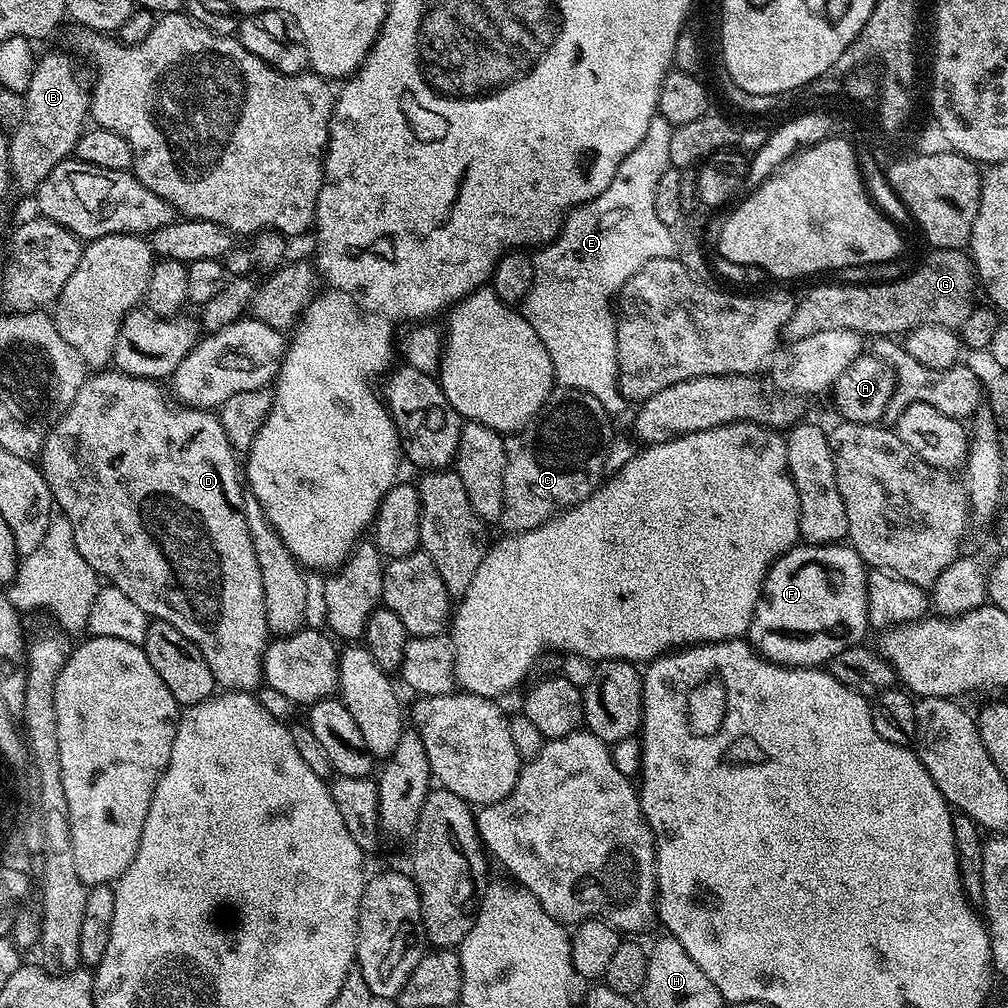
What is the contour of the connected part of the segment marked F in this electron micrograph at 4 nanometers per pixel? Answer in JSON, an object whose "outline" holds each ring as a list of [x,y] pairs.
{"outline":[[[797,543],[783,556],[779,556],[768,569],[764,591],[756,603],[754,618],[750,622],[746,639],[753,649],[773,664],[790,668],[815,668],[827,665],[842,650],[859,645],[870,632],[868,623],[868,573],[863,558],[847,543]]]}

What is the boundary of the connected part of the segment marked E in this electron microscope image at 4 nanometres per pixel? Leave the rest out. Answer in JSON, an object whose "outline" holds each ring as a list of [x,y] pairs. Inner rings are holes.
{"outline":[[[656,115],[650,122],[650,130],[646,130],[646,138],[626,154],[626,158],[618,166],[610,186],[598,194],[588,204],[579,204],[564,217],[560,225],[560,233],[550,244],[539,249],[540,253],[532,256],[534,266],[534,282],[530,286],[528,296],[522,302],[524,317],[534,326],[538,338],[542,338],[542,346],[546,346],[546,354],[550,354],[550,362],[554,366],[556,384],[561,388],[577,388],[586,394],[594,394],[598,402],[607,410],[609,416],[619,417],[619,412],[630,408],[629,401],[620,392],[620,371],[618,370],[618,350],[616,349],[616,317],[614,301],[617,299],[622,281],[629,280],[646,262],[654,258],[675,257],[678,252],[678,240],[672,237],[673,229],[658,218],[658,210],[654,210],[654,189],[658,186],[658,178],[670,166],[670,134],[673,125],[666,118]]]}

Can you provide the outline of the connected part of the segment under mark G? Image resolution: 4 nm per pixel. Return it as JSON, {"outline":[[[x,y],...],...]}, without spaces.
{"outline":[[[941,248],[929,253],[909,276],[892,280],[889,284],[820,284],[817,288],[810,289],[804,297],[799,297],[783,335],[788,340],[797,340],[810,338],[810,334],[818,334],[821,330],[854,330],[868,338],[892,338],[897,334],[907,334],[919,324],[960,329],[962,322],[970,318],[972,309],[978,304],[978,277],[972,267],[969,253],[958,248]]]}

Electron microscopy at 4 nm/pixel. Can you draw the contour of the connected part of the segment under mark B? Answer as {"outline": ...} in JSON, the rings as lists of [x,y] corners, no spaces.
{"outline":[[[48,52],[37,59],[30,74],[30,86],[24,91],[26,114],[21,124],[10,133],[8,161],[12,178],[28,194],[35,193],[54,166],[75,153],[76,144],[90,120],[89,85],[80,77],[77,61],[65,52]]]}

